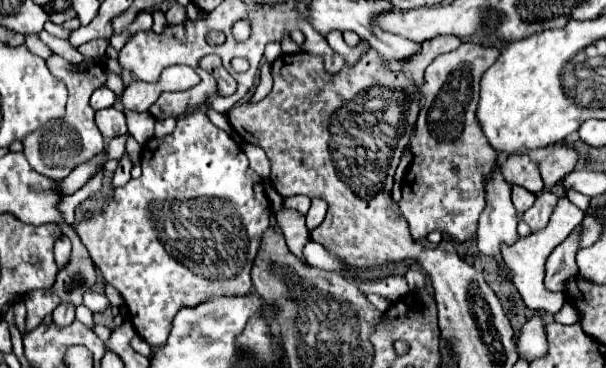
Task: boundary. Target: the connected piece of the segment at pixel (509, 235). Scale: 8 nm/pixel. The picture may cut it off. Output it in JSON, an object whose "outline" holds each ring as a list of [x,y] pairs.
{"outline":[[[493,172],[487,182],[487,208],[479,218],[477,248],[501,266],[501,244],[513,246],[519,240],[519,214],[511,204],[511,184],[503,180],[501,172]]]}

